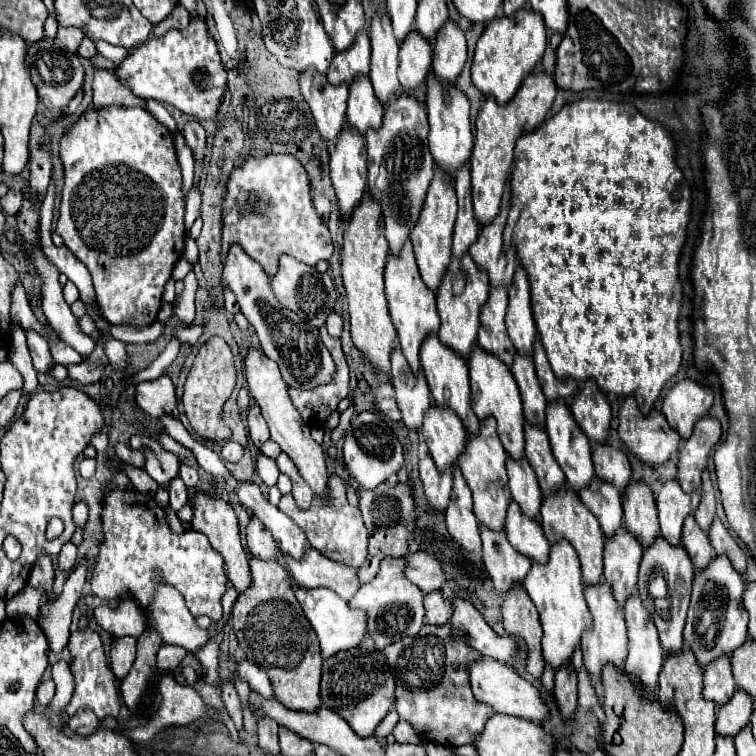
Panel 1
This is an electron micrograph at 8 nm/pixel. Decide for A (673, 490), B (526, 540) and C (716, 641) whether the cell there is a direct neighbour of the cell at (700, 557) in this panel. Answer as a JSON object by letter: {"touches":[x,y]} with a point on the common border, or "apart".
{"A":{"touches":[682,526]},"B":"apart","C":{"touches":[706,565]}}

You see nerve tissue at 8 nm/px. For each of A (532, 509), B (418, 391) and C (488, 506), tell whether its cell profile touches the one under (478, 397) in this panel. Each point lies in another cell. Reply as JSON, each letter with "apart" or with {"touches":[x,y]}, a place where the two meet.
{"A":{"touches":[514,457]},"B":"apart","C":{"touches":[496,432]}}

